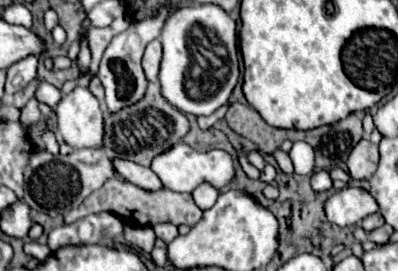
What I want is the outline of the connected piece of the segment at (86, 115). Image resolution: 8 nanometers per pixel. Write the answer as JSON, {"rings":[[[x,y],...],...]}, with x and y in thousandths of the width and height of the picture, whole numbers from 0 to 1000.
{"rings":[[[191,317],[156,354],[136,399],[146,450],[146,502],[181,546],[226,546],[256,531],[261,421],[251,376],[221,325]]]}

